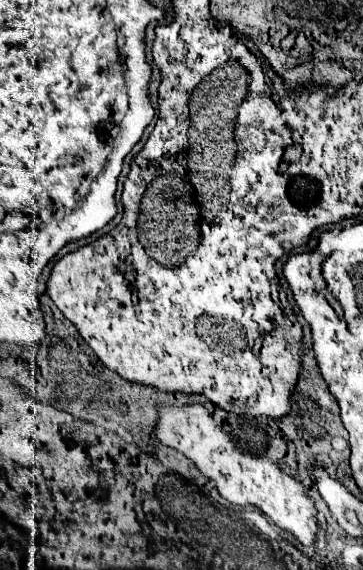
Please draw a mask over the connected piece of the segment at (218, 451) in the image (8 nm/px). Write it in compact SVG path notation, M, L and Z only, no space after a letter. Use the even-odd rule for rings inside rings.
M192 405L192 407L162 407L160 409L160 421L156 427L158 439L184 453L188 459L196 463L196 467L214 483L218 485L218 491L224 499L236 505L254 505L260 511L264 511L272 521L284 529L288 525L290 531L302 545L312 545L316 531L318 531L318 521L316 521L316 507L312 505L310 495L302 487L300 481L296 481L290 475L284 475L272 461L268 461L264 455L250 455L242 453L234 447L232 437L218 429L210 417L210 413L202 405ZM276 507L282 507L284 521L274 517Z

